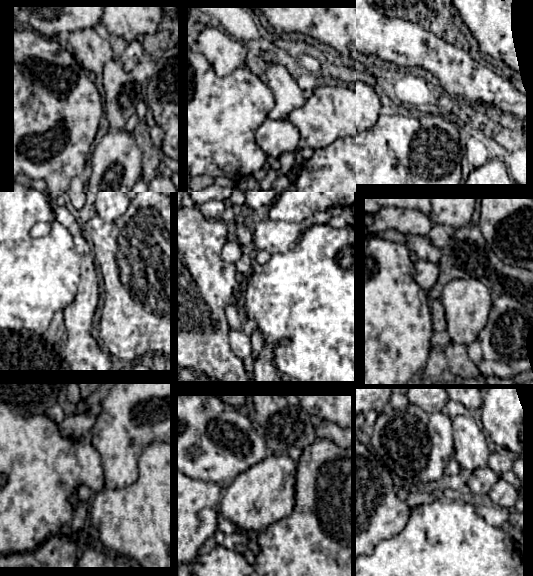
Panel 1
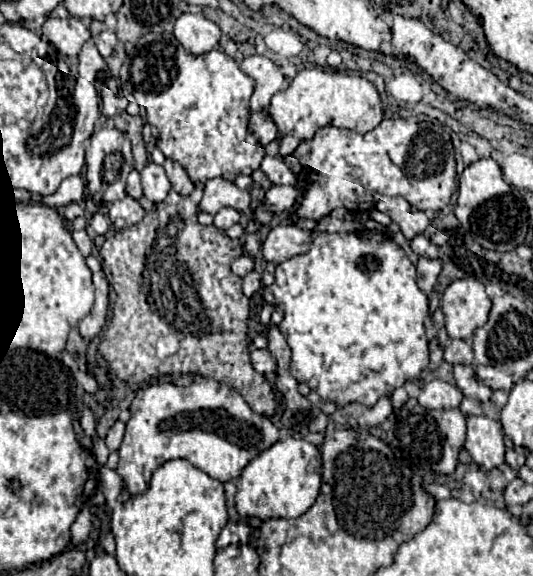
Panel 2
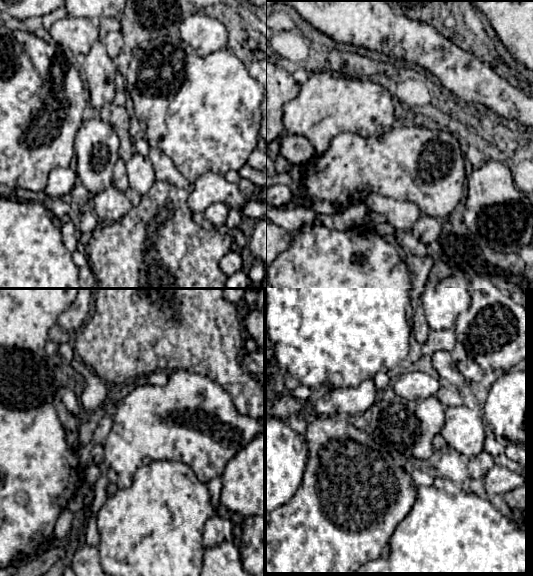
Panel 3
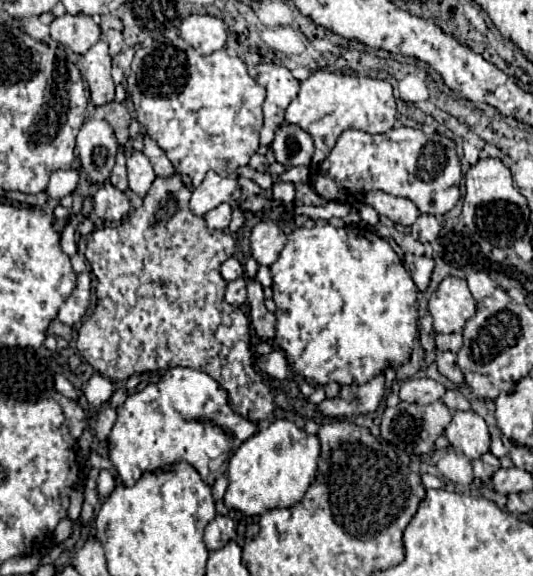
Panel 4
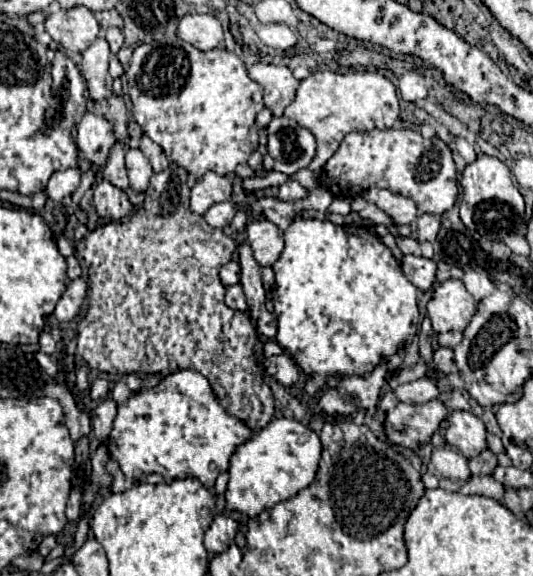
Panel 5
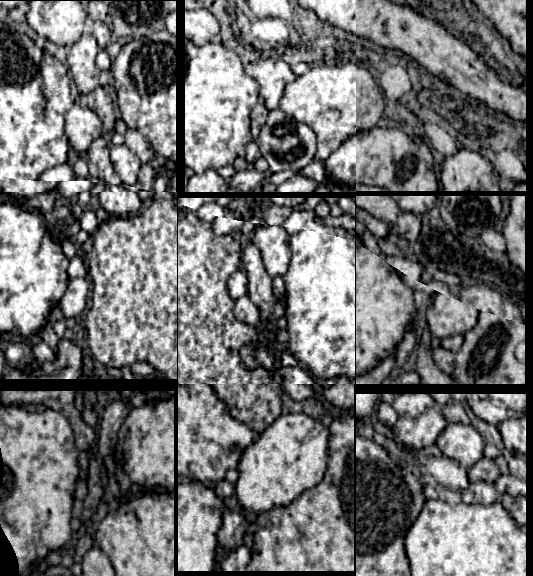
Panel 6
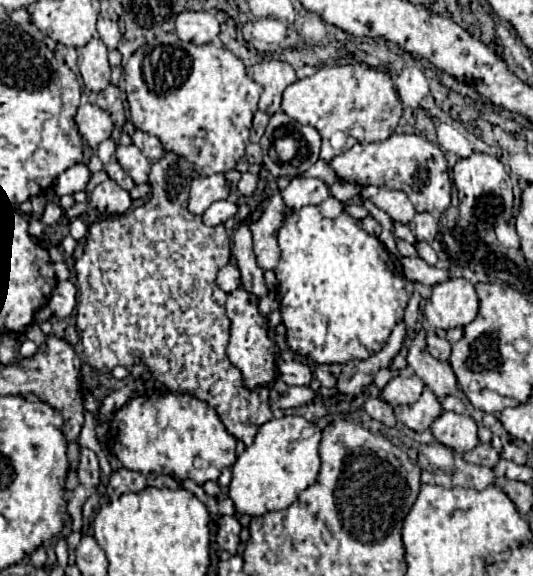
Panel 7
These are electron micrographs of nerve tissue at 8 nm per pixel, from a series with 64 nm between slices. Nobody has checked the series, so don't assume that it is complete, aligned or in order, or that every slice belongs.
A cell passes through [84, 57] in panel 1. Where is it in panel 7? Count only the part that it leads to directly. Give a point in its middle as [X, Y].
[72, 21]

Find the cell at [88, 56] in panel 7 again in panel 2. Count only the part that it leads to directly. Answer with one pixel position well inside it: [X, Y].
[93, 69]

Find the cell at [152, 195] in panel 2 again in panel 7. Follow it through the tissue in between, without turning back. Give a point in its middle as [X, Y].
[133, 161]

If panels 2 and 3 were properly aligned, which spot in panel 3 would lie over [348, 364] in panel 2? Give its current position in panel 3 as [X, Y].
[330, 354]

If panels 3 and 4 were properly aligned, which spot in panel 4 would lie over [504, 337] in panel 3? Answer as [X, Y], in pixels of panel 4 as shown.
[512, 342]

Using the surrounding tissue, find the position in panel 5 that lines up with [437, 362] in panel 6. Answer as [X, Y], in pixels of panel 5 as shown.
[436, 356]

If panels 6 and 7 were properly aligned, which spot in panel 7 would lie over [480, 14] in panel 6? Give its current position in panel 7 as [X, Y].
[498, 18]

